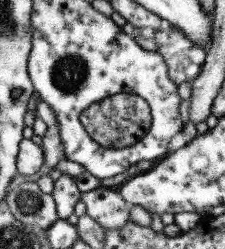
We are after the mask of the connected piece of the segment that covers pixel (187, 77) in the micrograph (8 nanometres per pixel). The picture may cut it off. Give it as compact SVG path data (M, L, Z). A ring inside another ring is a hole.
M169 25L166 30L154 29L147 33L152 36L157 45L155 51L164 58L168 78L176 86L184 82L190 83L198 76L205 58L205 51L198 45L192 45L192 41L188 41L180 33L180 29Z

